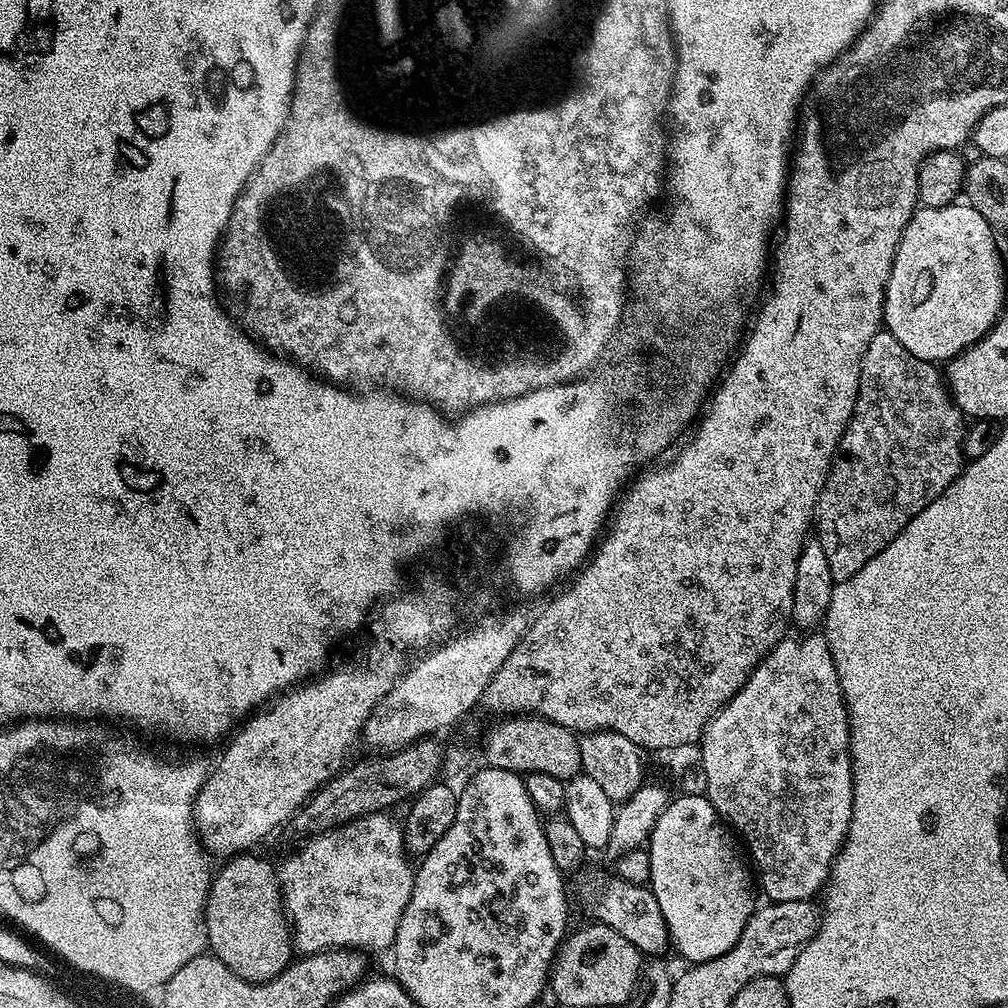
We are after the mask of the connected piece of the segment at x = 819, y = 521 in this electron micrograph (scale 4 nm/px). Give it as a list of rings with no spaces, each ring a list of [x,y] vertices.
[[[887,330],[876,332],[874,338],[870,338],[870,346],[866,346],[856,405],[832,459],[832,468],[814,513],[814,528],[820,531],[818,539],[822,550],[826,550],[833,581],[845,580],[862,570],[862,566],[878,555],[919,512],[926,510],[946,486],[953,484],[966,467],[966,417],[952,400],[941,369],[939,372],[936,368],[939,367],[933,361],[910,354]]]

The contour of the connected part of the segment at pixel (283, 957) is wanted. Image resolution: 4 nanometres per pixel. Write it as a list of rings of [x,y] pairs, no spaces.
[[[241,854],[225,859],[212,877],[204,920],[208,930],[208,948],[234,974],[252,984],[265,984],[294,959],[294,941],[290,921],[284,911],[278,872],[268,860],[256,854]]]

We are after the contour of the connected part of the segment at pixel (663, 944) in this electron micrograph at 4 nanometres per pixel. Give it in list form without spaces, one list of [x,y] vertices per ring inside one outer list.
[[[619,875],[592,876],[588,880],[588,889],[584,892],[584,900],[599,923],[610,926],[626,938],[641,954],[648,958],[660,958],[670,948],[666,919],[658,900],[650,887],[644,884],[631,884],[620,879]]]

